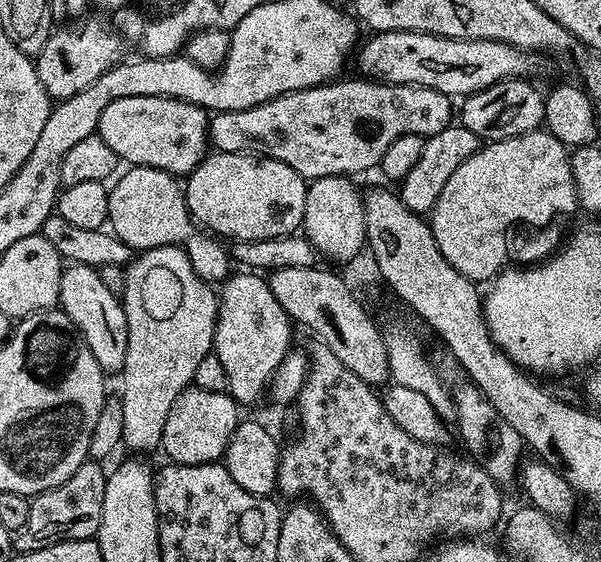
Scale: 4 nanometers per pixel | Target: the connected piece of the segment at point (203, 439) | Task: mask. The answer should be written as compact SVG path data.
M195 386L189 388L170 406L170 415L162 430L162 452L174 464L215 464L223 457L238 423L238 405L228 392L211 392Z

